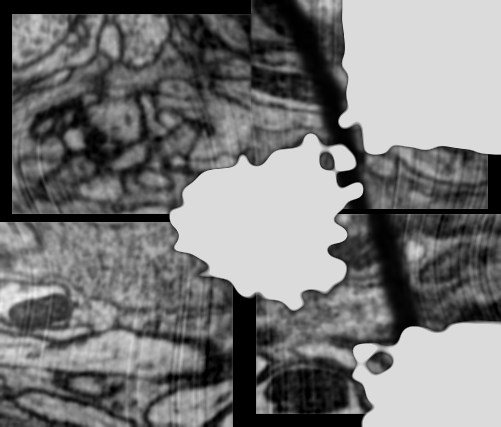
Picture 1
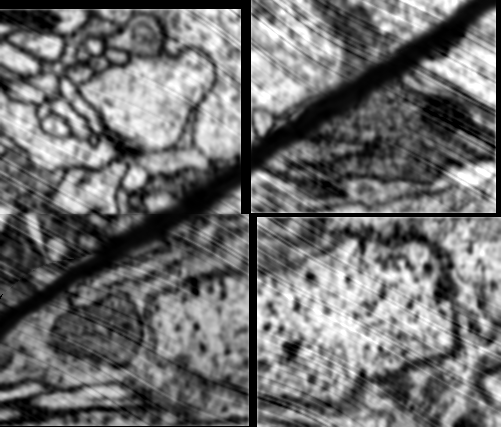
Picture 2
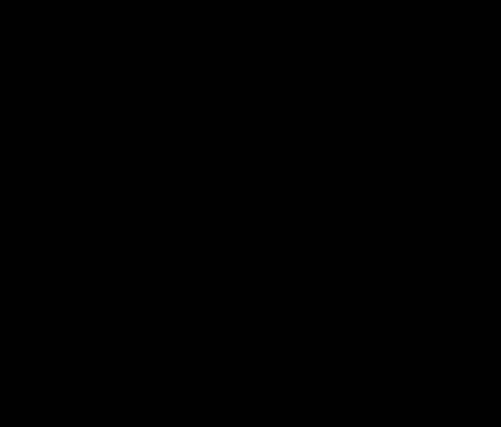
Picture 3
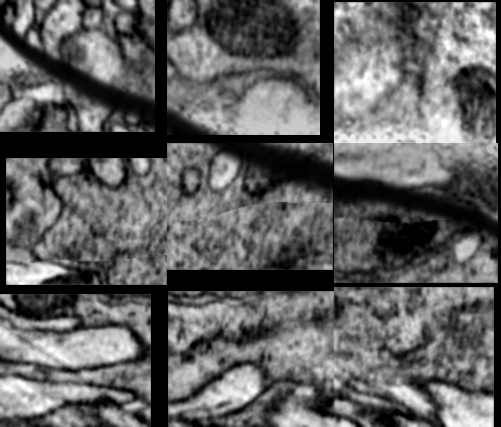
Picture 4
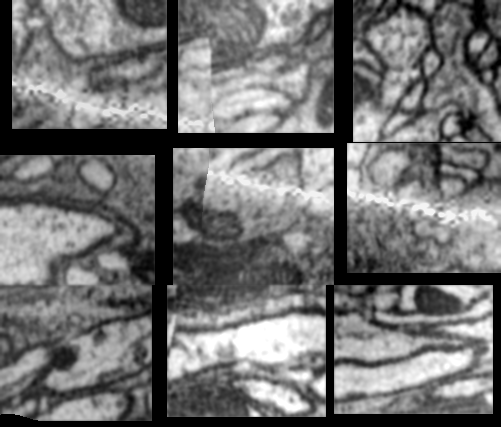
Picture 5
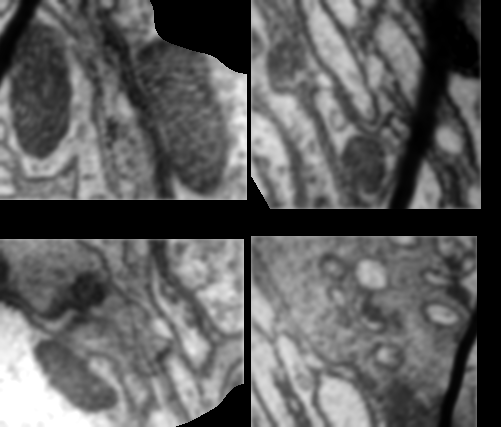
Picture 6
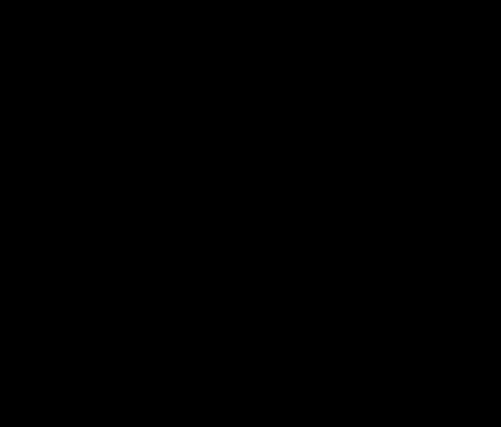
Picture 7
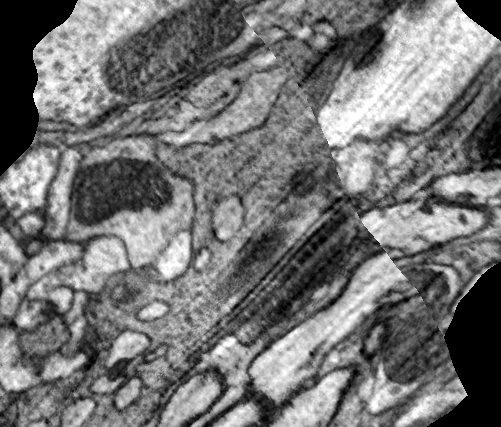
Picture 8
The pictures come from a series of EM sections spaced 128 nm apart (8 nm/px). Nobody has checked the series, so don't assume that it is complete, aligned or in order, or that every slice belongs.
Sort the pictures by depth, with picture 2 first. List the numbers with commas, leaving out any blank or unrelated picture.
2, 4, 1, 5, 8, 6

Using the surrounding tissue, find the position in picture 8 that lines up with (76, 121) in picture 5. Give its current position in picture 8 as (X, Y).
(322, 23)

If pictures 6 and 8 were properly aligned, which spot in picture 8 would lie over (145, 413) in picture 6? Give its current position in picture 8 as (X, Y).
(380, 0)

